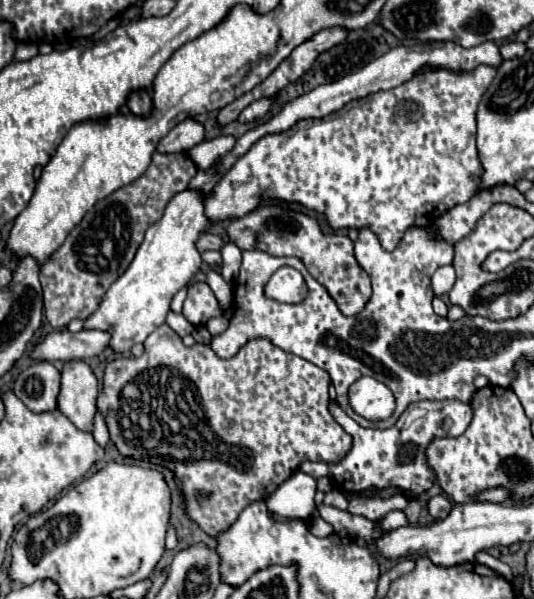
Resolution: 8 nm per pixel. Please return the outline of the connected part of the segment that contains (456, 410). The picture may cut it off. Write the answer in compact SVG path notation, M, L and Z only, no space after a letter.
M435 400L435 402L421 402L415 404L417 408L423 408L425 414L421 418L415 418L411 428L403 428L403 422L397 422L395 426L387 430L369 430L361 428L355 420L351 420L337 402L329 404L329 412L333 418L353 436L353 448L339 464L325 464L325 462L301 462L299 470L313 476L329 476L339 490L347 492L359 492L371 486L385 488L385 486L397 486L405 490L405 496L417 498L425 490L429 490L435 482L435 474L427 464L427 446L433 442L433 438L453 438L461 436L469 422L471 422L471 406L457 400Z

